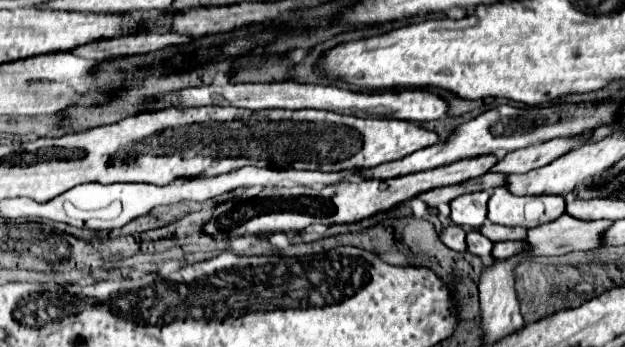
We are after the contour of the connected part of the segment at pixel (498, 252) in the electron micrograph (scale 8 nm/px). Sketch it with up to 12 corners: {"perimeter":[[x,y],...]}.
{"perimeter":[[526,241],[496,243],[492,257],[508,259],[528,251]]}

